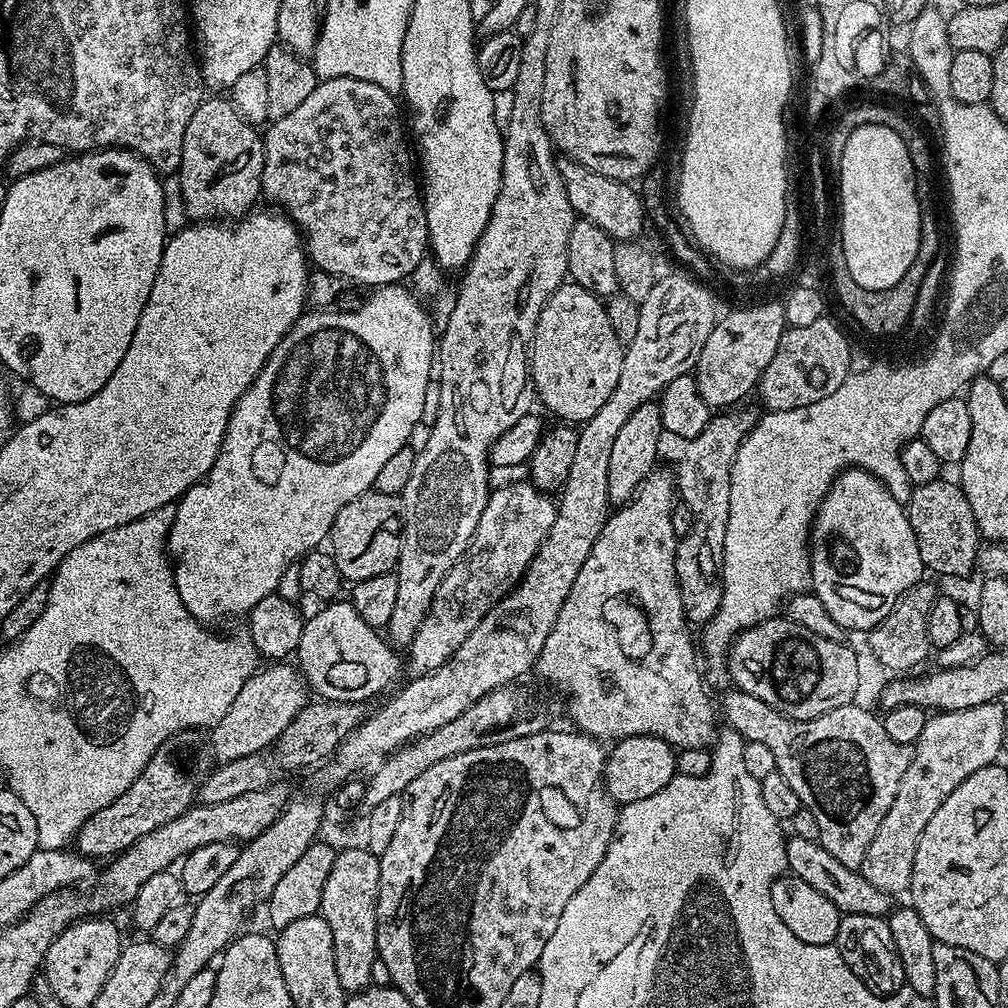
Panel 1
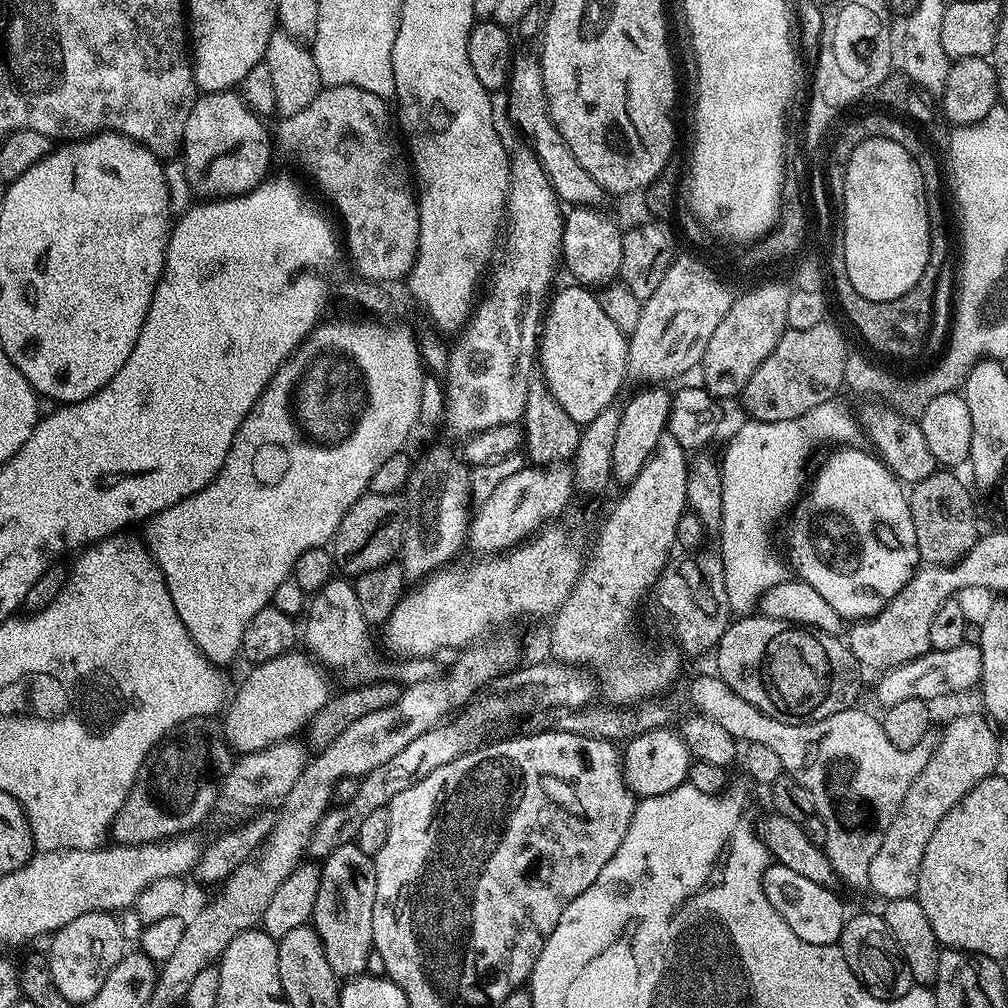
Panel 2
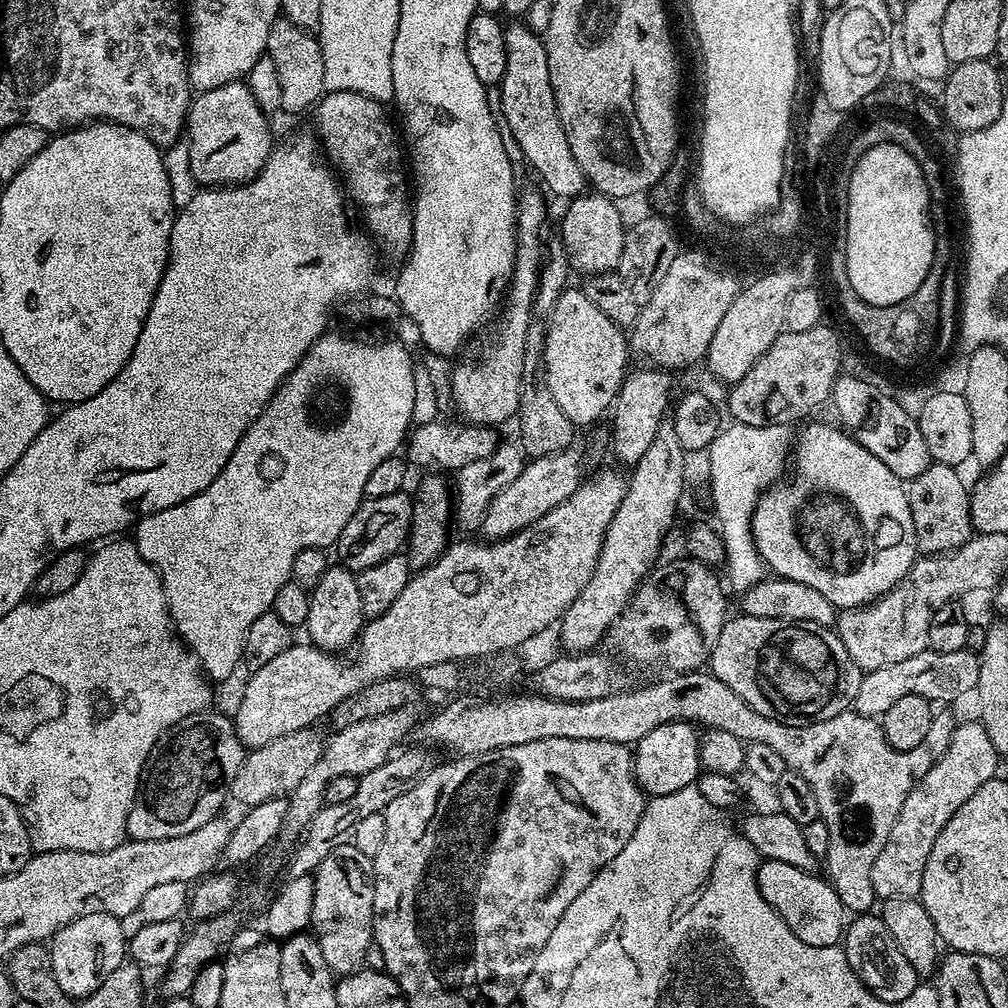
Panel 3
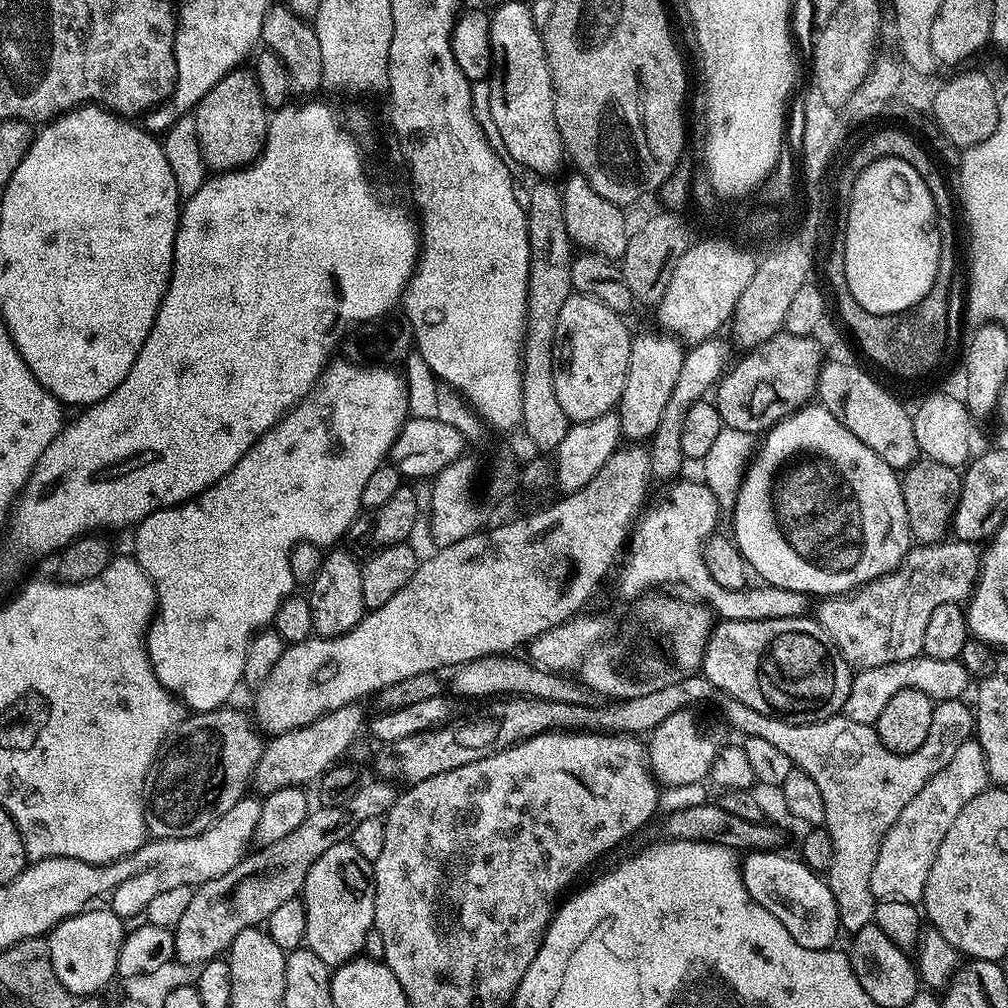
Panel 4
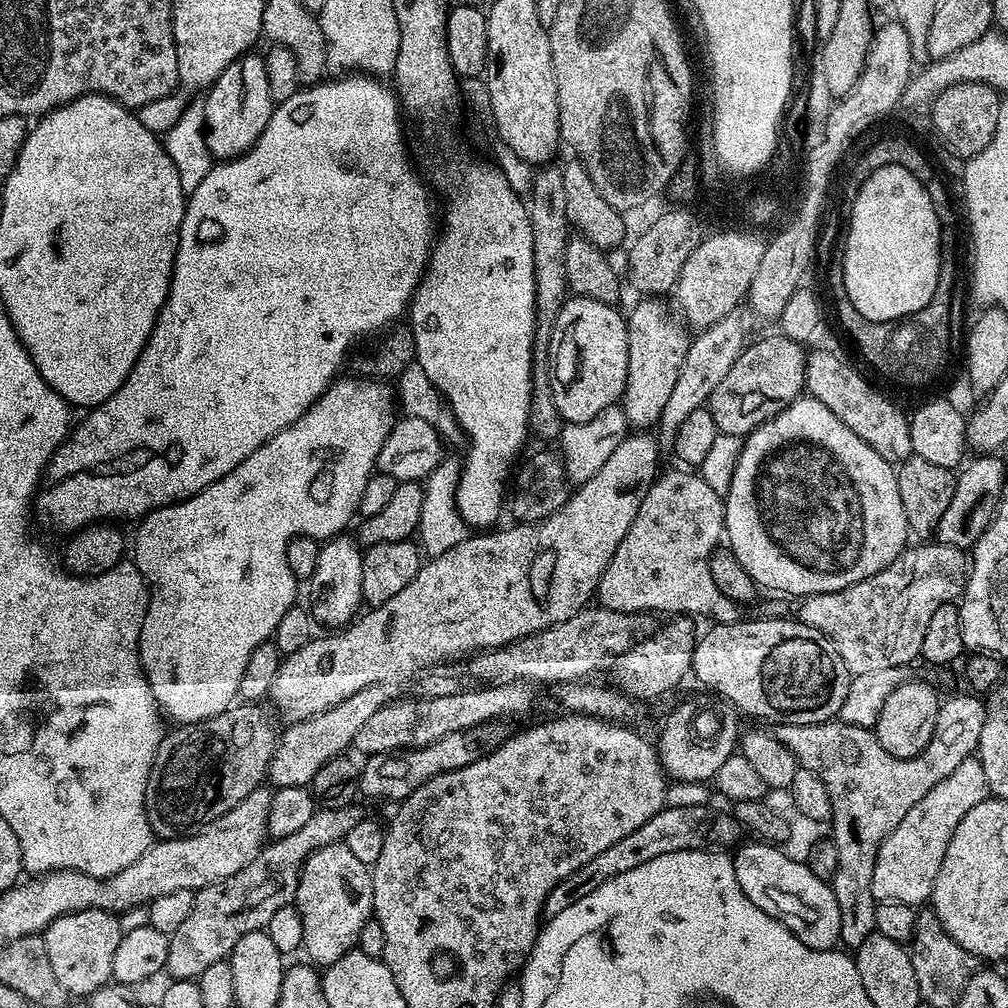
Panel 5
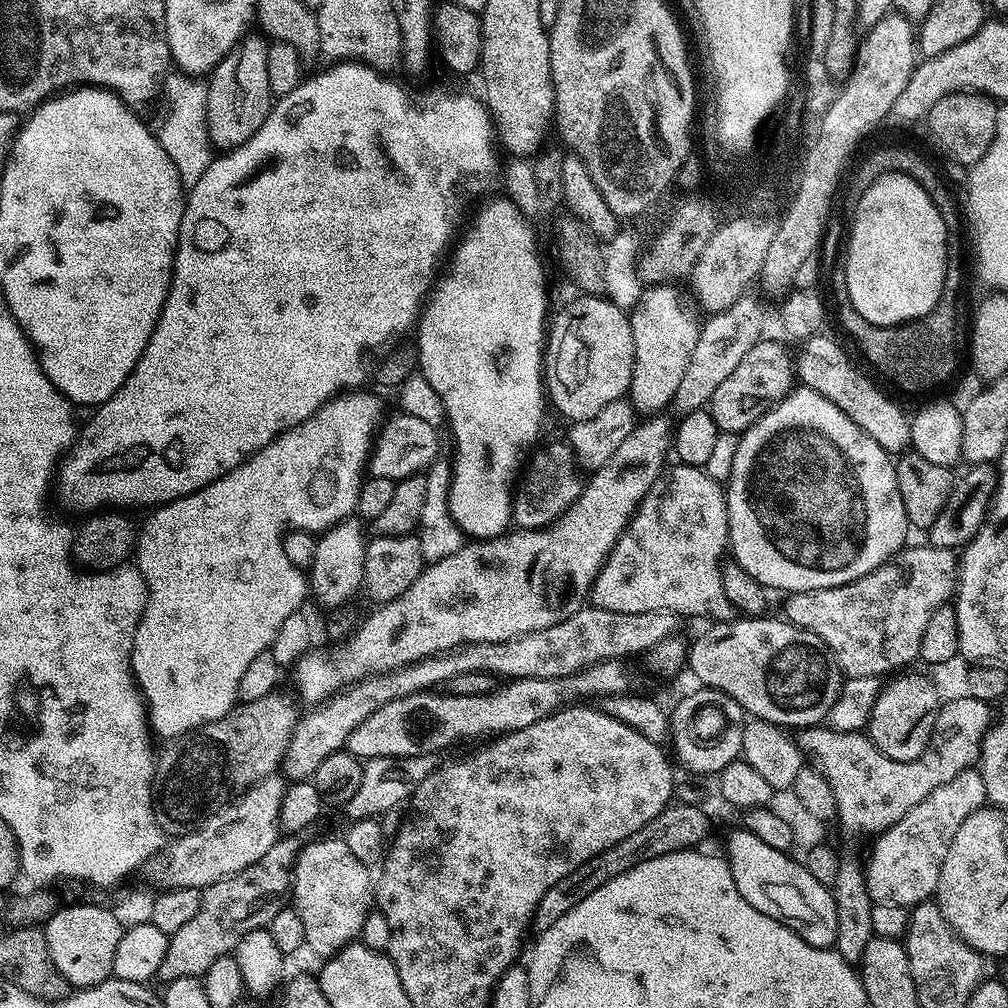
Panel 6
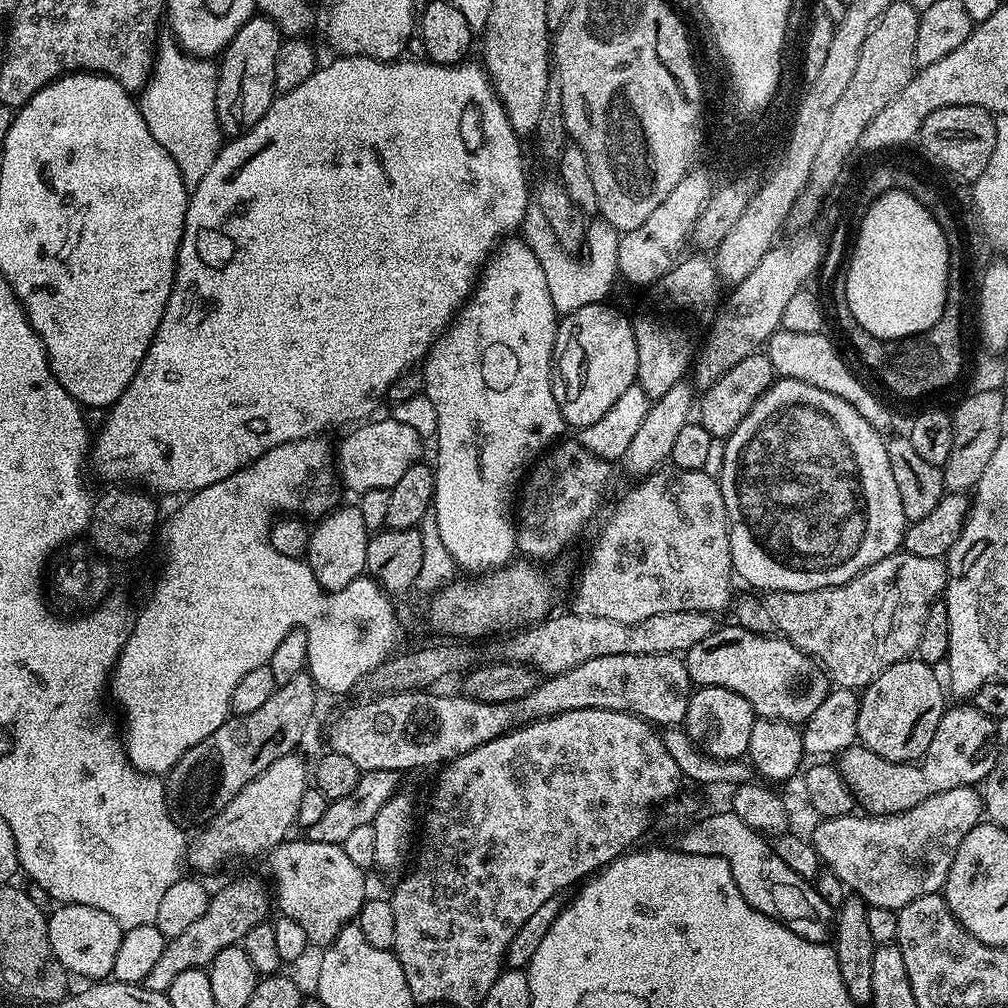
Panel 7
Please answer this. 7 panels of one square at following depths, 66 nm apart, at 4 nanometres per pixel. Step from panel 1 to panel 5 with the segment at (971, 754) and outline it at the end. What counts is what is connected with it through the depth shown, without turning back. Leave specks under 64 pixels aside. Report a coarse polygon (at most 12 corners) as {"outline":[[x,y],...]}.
{"outline":[[969,758],[898,822],[874,862],[876,901],[929,899],[966,810],[989,799]]}

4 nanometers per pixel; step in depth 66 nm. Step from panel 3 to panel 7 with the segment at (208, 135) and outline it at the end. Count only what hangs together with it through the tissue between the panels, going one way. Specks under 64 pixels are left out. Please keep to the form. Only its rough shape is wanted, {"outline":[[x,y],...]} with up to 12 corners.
{"outline":[[253,14],[218,60],[221,133],[249,132],[278,93],[282,33]]}

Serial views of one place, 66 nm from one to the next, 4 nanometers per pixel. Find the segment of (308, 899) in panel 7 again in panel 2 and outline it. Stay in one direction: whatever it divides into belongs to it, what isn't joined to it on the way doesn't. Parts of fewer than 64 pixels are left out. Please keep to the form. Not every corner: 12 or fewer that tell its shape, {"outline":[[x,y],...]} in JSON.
{"outline":[[356,843],[323,857],[311,927],[337,978],[374,951],[376,866]]}

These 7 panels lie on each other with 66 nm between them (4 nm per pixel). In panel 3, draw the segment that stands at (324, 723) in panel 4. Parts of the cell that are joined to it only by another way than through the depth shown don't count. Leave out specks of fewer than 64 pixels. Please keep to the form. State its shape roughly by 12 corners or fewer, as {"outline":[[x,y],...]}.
{"outline":[[304,728],[249,751],[231,799],[290,796],[324,752]]}

